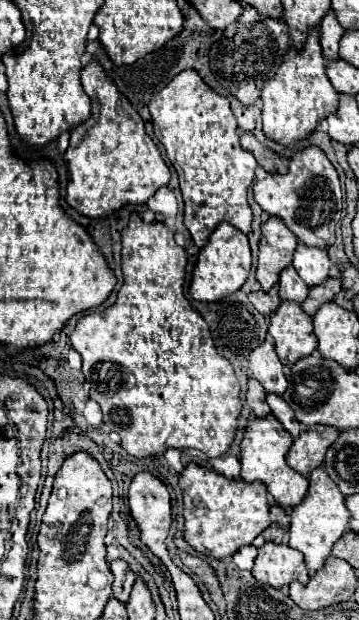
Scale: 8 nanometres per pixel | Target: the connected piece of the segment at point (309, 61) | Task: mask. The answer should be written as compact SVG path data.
M317 29L309 31L303 51L295 51L293 47L287 51L275 77L265 81L261 89L261 101L265 137L285 147L307 139L317 129L317 123L321 119L335 113L335 109L339 107L339 95L335 93L329 77L325 75L325 59L321 55Z

